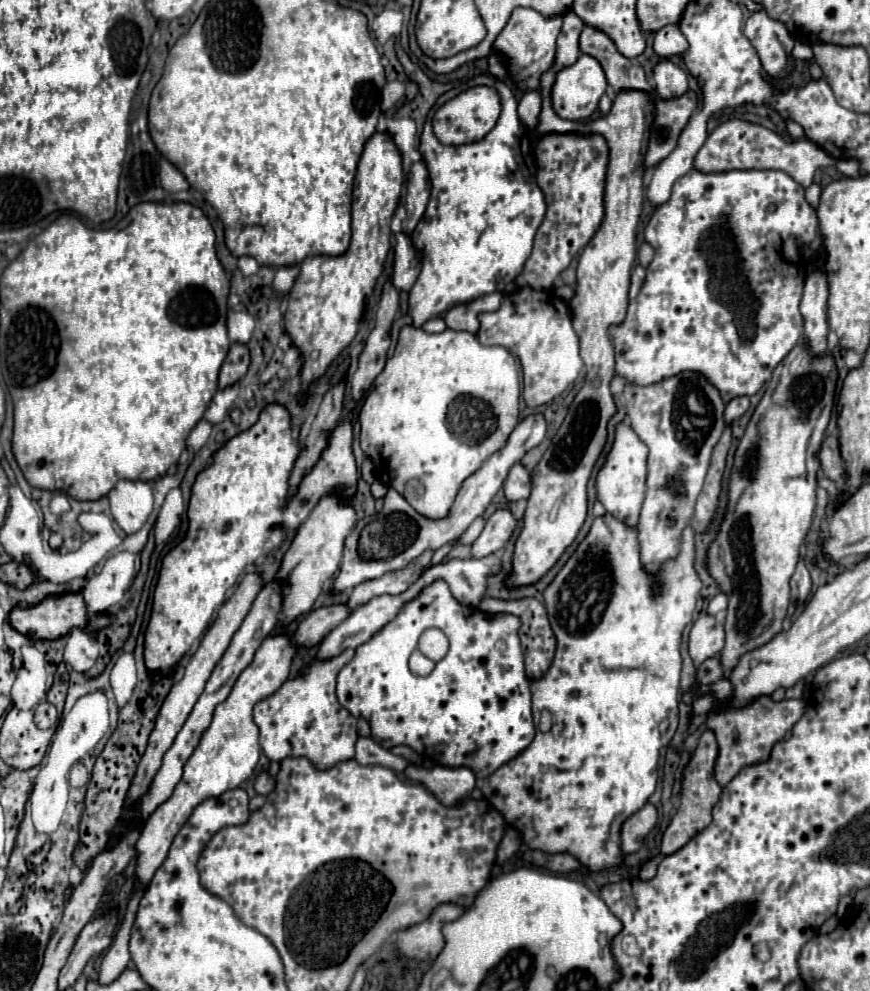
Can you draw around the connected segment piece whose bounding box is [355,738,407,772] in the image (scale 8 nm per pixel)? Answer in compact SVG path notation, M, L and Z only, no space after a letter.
M359 738L357 740L357 750L355 750L355 760L359 764L379 764L379 766L387 766L395 772L403 772L407 762L401 756L391 754L389 750L381 748L375 740L371 738Z

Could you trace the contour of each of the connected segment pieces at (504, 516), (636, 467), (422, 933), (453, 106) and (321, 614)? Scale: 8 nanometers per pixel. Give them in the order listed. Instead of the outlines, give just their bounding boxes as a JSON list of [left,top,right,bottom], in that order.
[[473,510,517,558],[595,422,647,526],[397,904,465,960],[433,86,501,144],[295,604,351,646]]

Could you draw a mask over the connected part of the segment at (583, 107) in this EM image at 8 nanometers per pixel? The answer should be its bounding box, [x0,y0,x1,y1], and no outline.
[551,54,607,122]

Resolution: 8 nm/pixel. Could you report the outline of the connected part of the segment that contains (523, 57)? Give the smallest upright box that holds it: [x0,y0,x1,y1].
[493,8,563,90]

